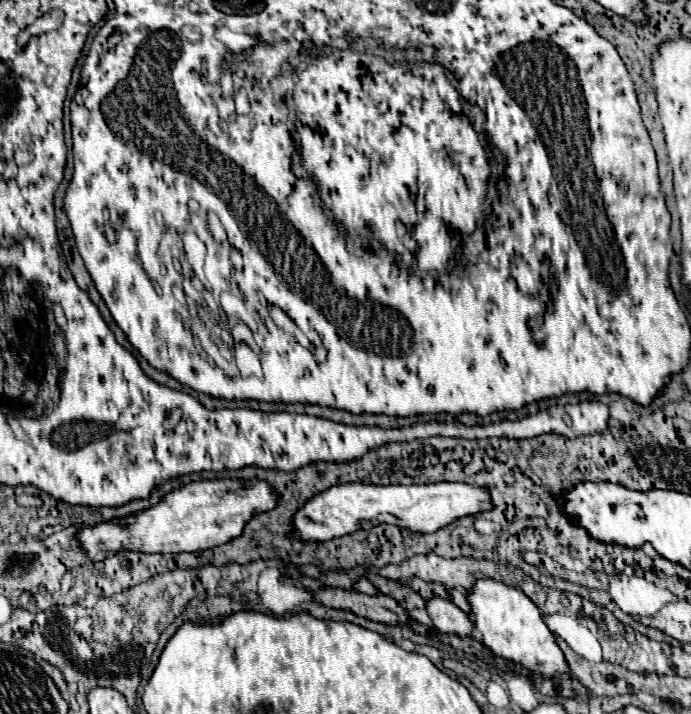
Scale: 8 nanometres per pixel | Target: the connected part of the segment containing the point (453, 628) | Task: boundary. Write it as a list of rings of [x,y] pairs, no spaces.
[[[434,596],[426,602],[428,616],[438,632],[444,634],[458,634],[458,636],[470,636],[472,634],[472,620],[468,614],[464,614],[460,608],[456,608],[450,600]]]

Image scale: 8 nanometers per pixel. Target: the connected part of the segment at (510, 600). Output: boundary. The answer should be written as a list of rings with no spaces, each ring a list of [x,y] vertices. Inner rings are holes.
[[[480,578],[468,590],[466,600],[474,620],[474,634],[492,654],[522,664],[546,678],[552,678],[558,672],[568,672],[568,664],[554,640],[554,634],[544,624],[538,606],[520,588],[492,578]]]

